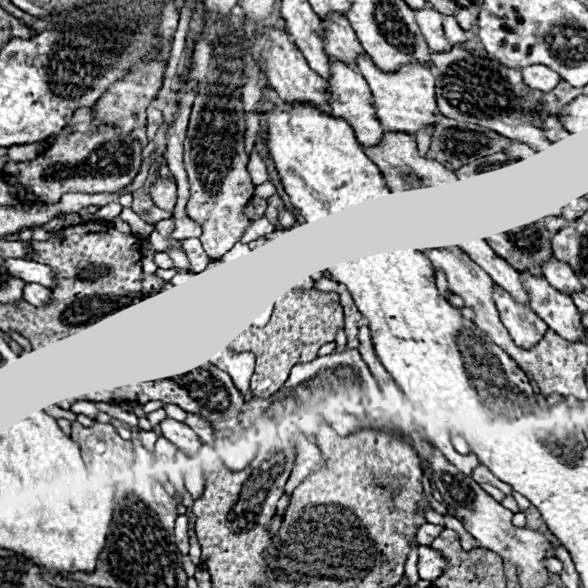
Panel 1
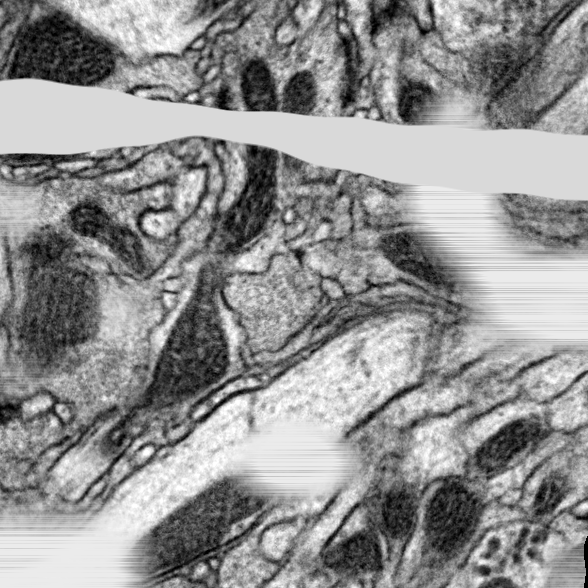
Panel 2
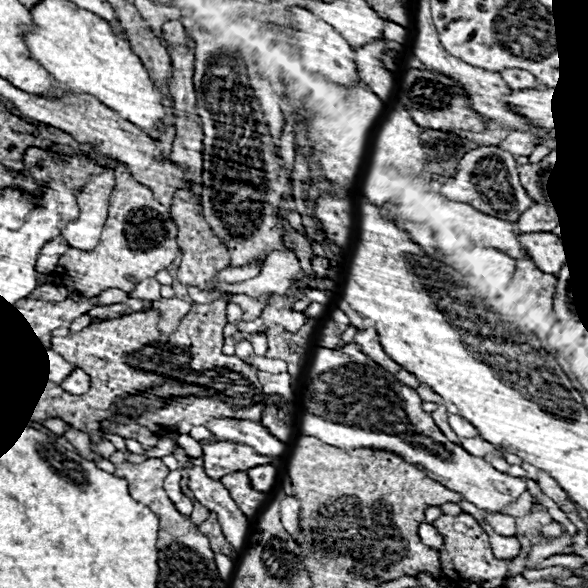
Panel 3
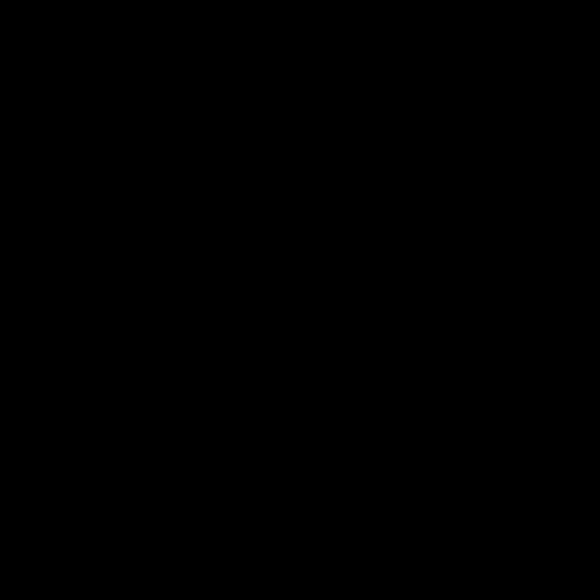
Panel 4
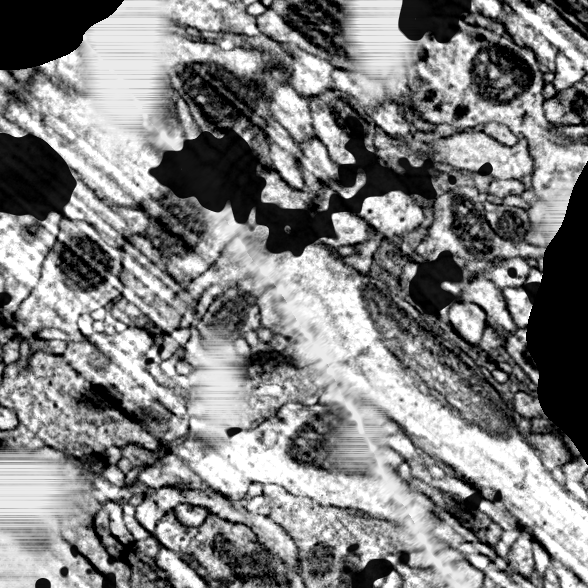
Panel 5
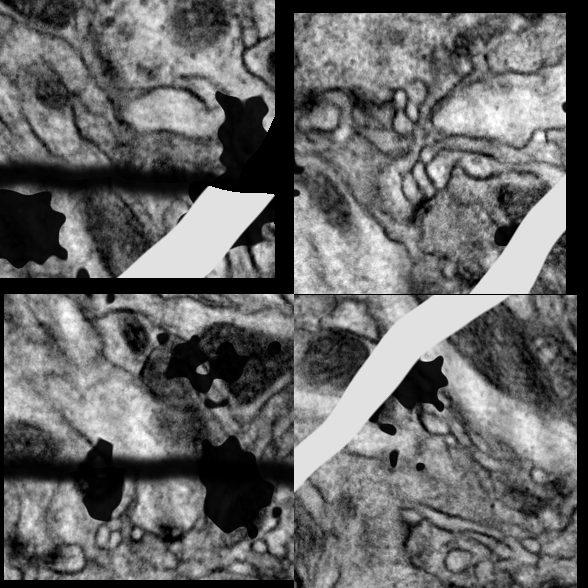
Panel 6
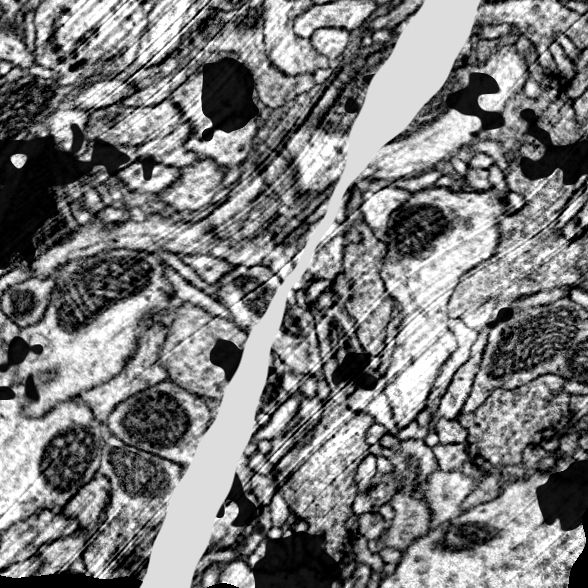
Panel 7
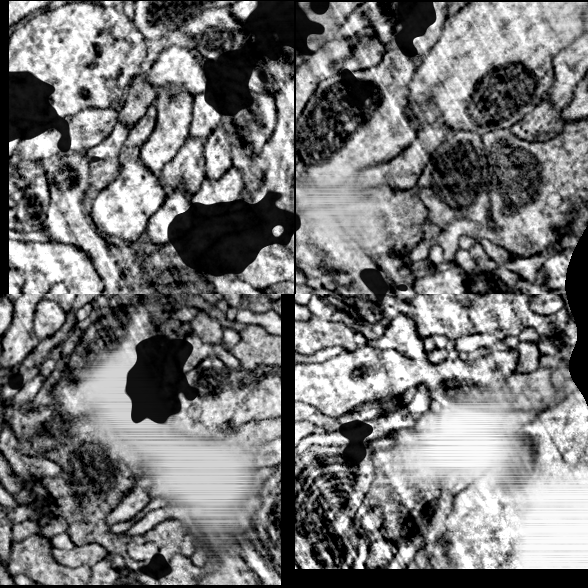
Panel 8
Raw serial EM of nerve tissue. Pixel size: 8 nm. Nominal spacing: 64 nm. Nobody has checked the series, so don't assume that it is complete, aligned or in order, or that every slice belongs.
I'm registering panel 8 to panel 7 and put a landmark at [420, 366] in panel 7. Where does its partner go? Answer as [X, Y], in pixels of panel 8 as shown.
[361, 381]

